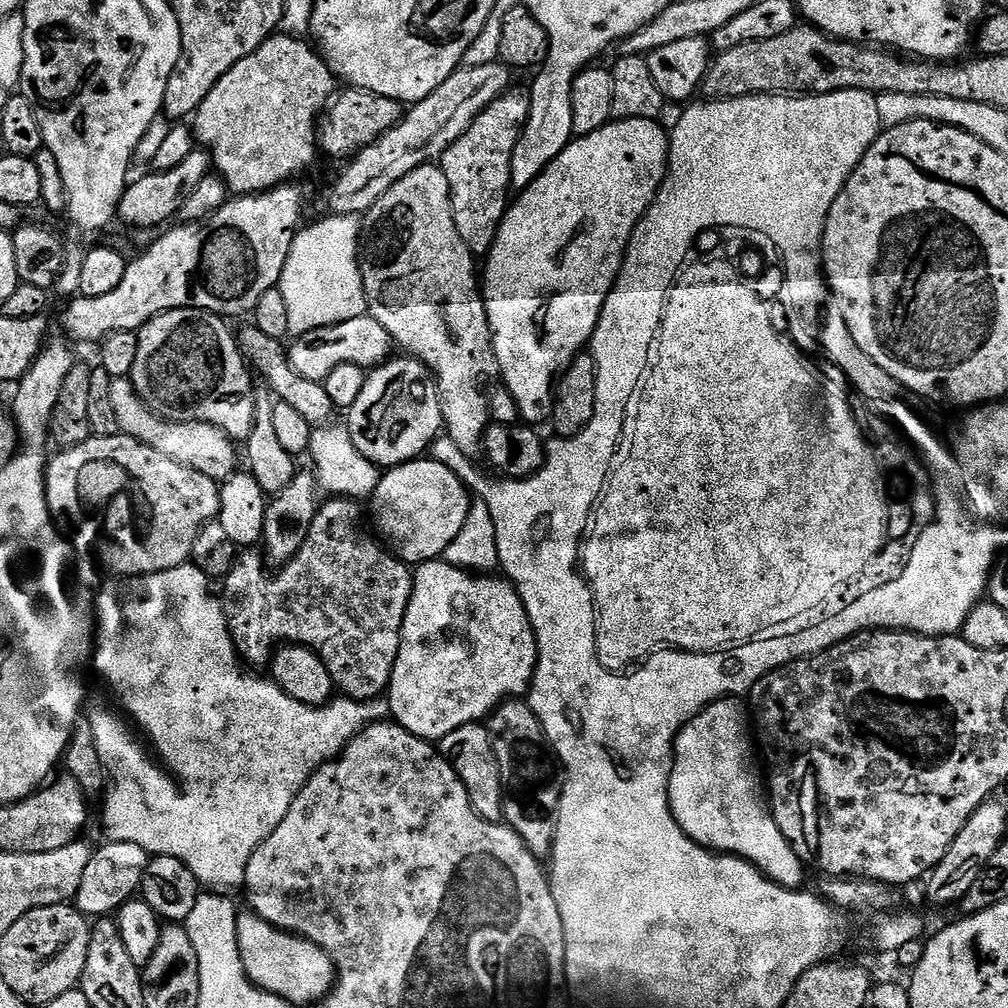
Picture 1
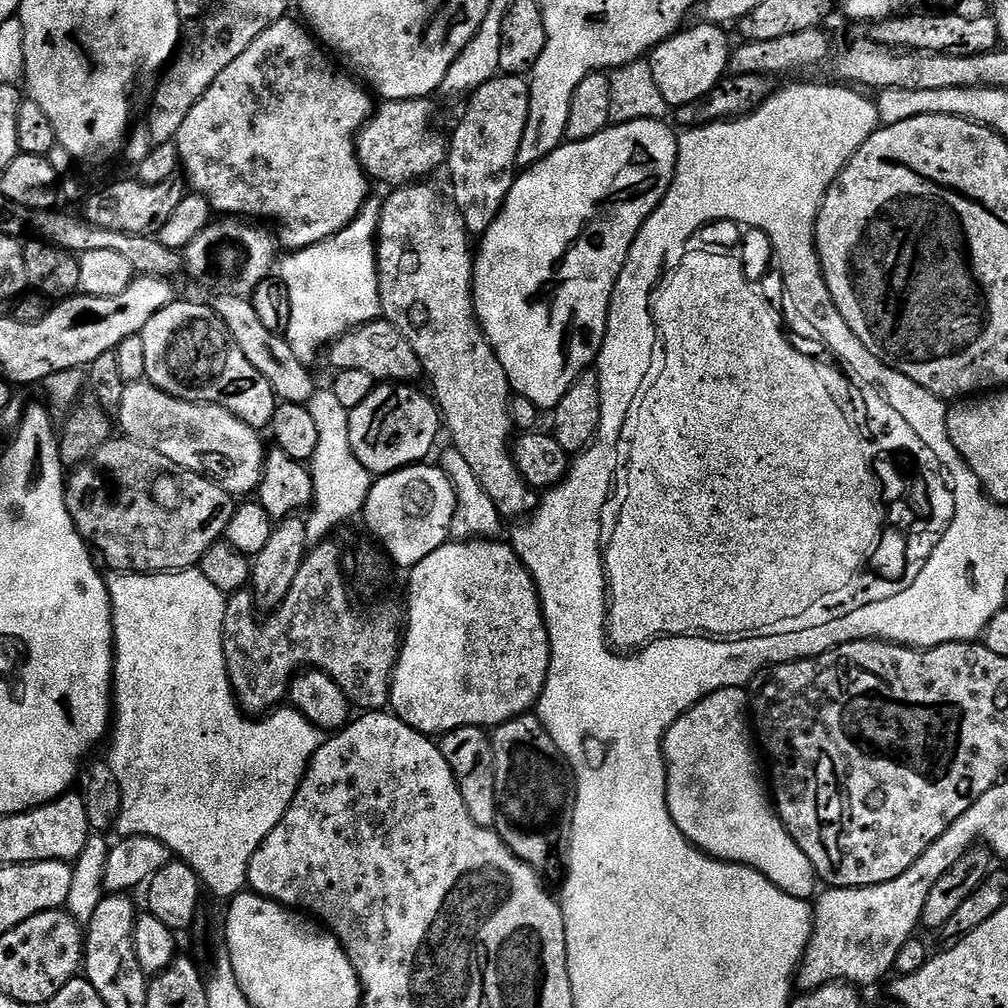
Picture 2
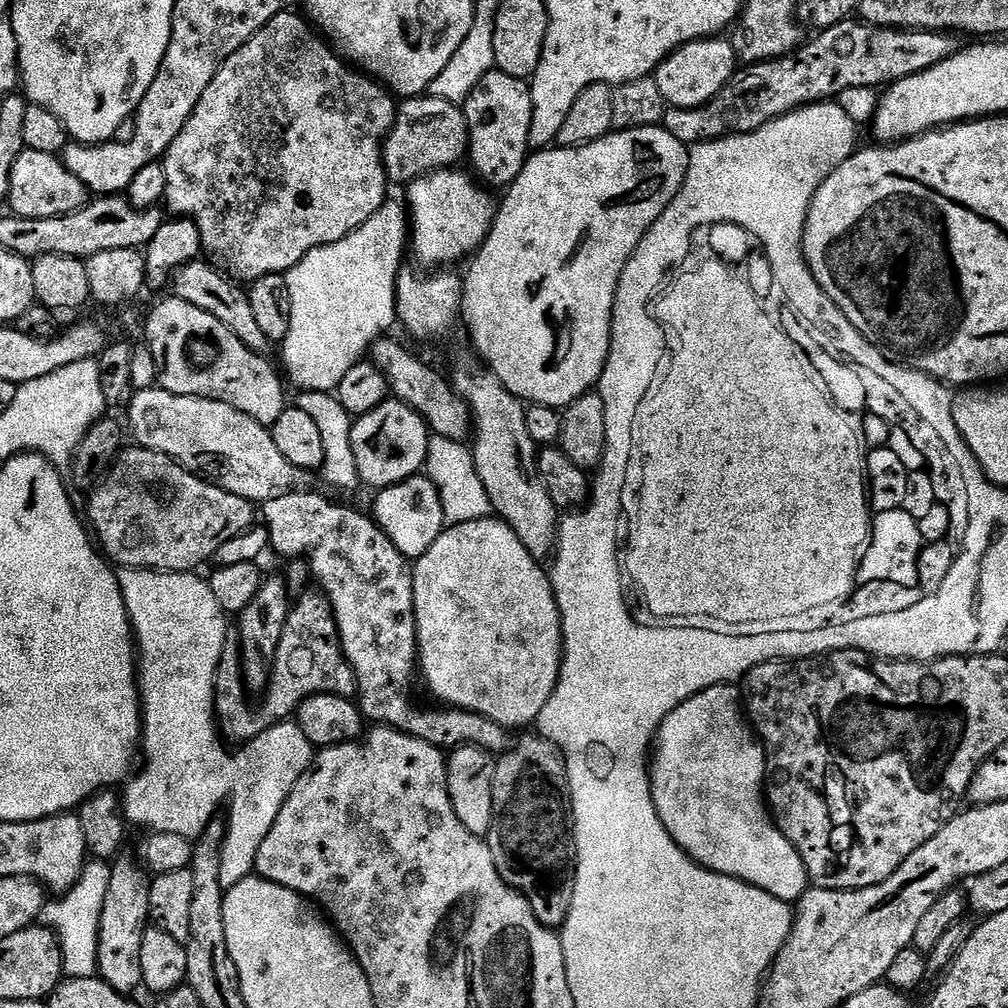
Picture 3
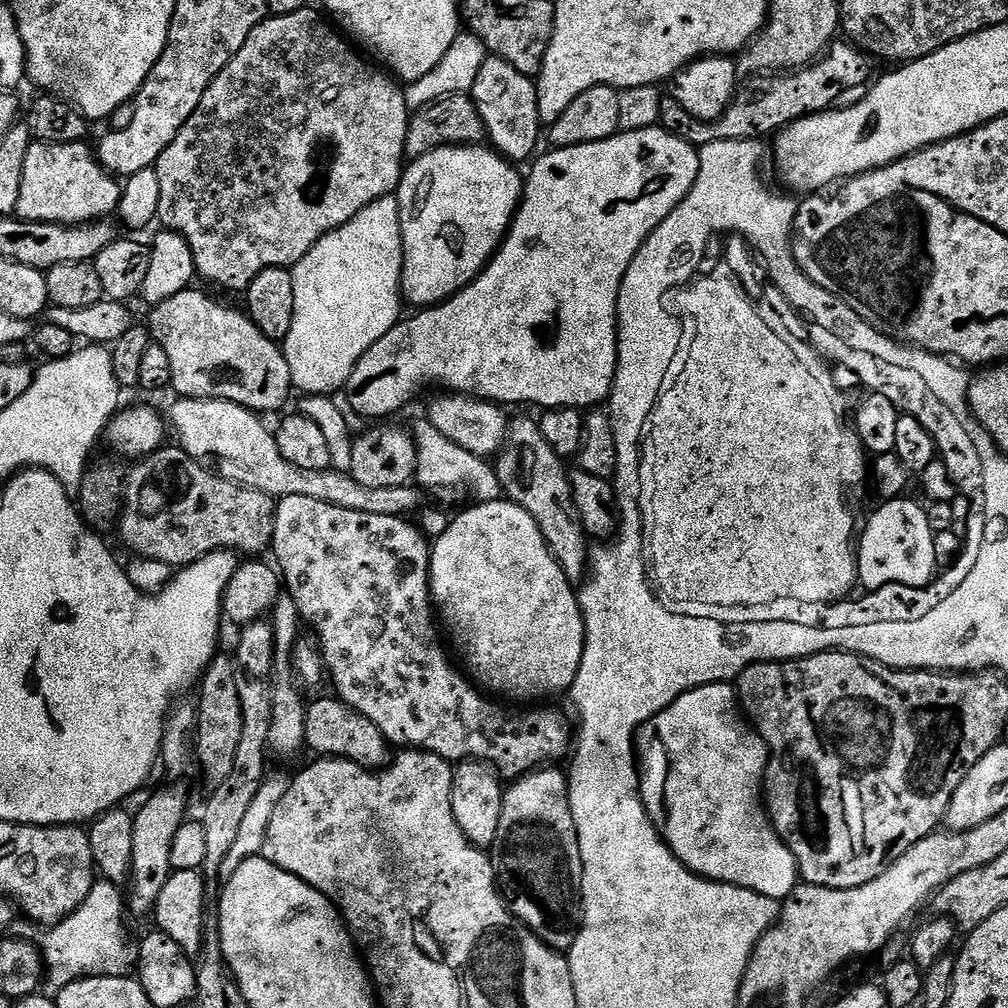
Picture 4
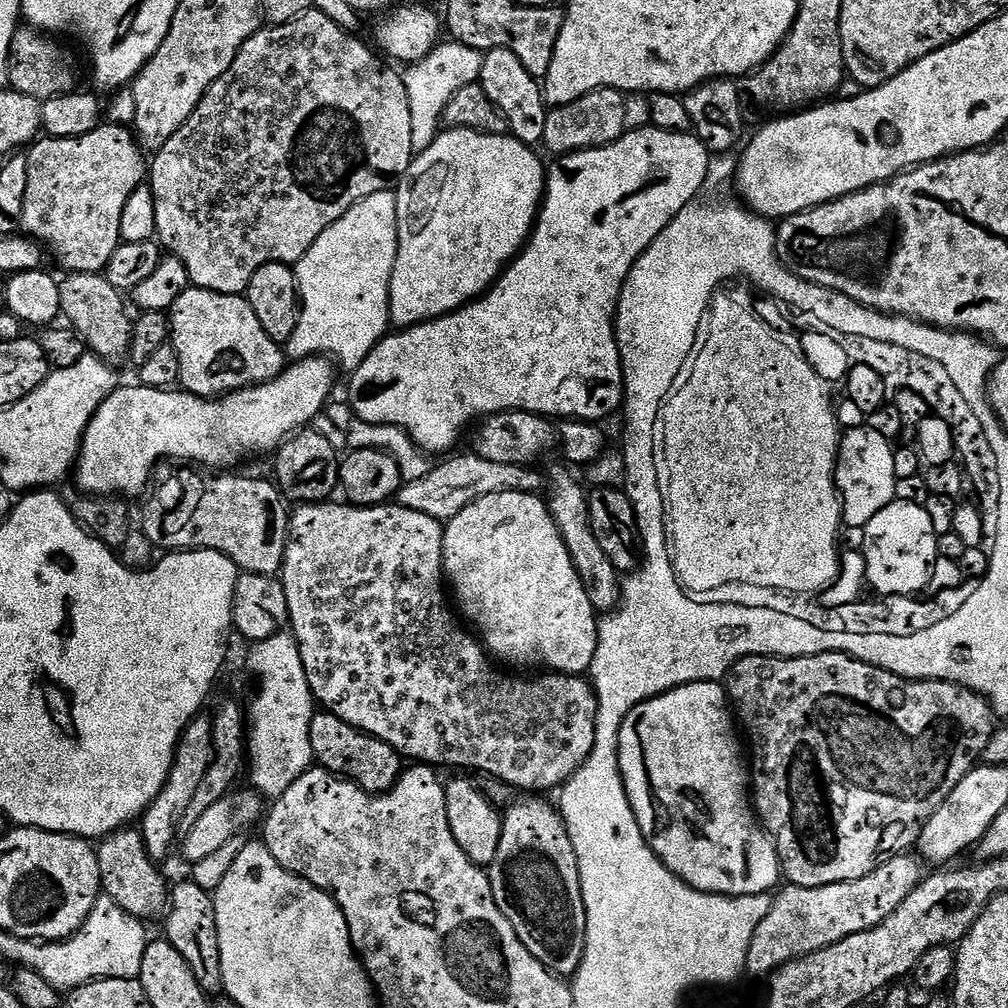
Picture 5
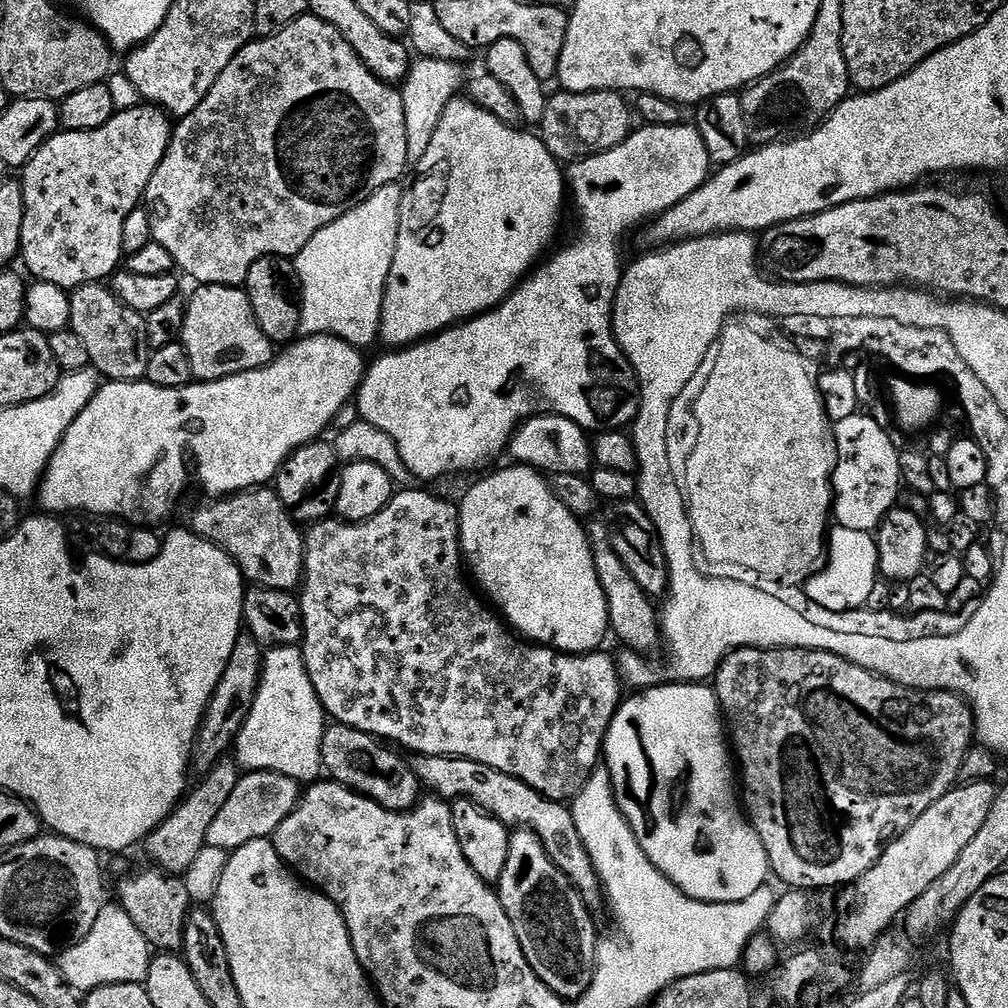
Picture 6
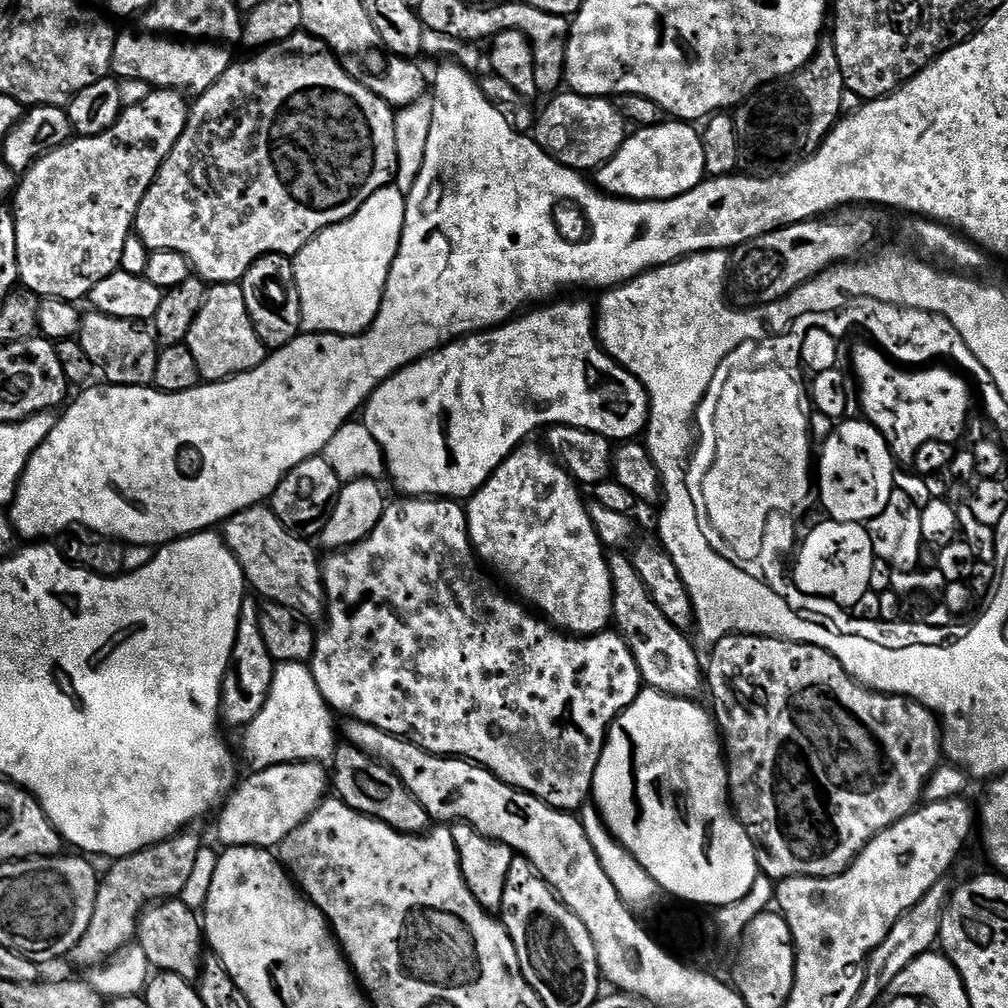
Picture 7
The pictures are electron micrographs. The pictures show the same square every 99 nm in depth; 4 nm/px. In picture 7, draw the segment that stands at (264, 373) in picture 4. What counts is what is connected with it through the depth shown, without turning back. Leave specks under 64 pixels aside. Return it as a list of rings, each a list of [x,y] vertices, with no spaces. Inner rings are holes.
[[[213,284],[208,289],[208,297],[198,318],[194,320],[188,331],[186,341],[190,354],[194,354],[194,362],[198,362],[198,370],[205,381],[228,380],[243,372],[254,370],[262,366],[262,362],[270,354],[269,349],[258,338],[254,322],[246,310],[246,298],[240,284]]]

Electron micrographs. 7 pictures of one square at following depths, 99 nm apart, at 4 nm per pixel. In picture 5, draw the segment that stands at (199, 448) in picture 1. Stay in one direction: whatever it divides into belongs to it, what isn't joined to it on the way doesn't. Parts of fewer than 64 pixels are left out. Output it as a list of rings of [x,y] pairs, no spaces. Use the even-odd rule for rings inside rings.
[[[476,452],[455,456],[443,459],[446,461],[442,464],[433,465],[431,471],[422,478],[401,485],[396,495],[397,503],[406,509],[418,510],[419,513],[429,514],[435,520],[447,522],[456,517],[470,502],[485,497],[486,494],[524,492],[535,495],[545,489],[545,475],[536,471],[536,468],[522,464],[492,462]]]

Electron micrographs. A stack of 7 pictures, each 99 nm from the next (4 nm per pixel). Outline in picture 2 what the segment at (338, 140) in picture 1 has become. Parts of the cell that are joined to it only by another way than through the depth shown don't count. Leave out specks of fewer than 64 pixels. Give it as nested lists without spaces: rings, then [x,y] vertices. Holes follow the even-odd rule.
[[[402,99],[383,101],[373,111],[373,116],[363,125],[356,138],[356,156],[361,168],[373,181],[380,181],[389,188],[407,187],[425,179],[436,168],[440,169],[447,161],[447,139],[432,130],[434,110],[429,99]]]

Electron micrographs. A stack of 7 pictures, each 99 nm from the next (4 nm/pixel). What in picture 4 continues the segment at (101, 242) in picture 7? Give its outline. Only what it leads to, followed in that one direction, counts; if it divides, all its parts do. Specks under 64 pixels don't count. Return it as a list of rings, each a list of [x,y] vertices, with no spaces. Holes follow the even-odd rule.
[[[34,142],[30,150],[26,150],[26,167],[22,170],[22,195],[18,197],[18,206],[16,207],[16,216],[21,220],[33,220],[34,222],[50,222],[51,224],[90,224],[93,220],[102,220],[111,217],[117,211],[120,202],[121,181],[113,178],[105,172],[98,159],[97,153],[88,149],[87,143],[78,144],[42,144]]]

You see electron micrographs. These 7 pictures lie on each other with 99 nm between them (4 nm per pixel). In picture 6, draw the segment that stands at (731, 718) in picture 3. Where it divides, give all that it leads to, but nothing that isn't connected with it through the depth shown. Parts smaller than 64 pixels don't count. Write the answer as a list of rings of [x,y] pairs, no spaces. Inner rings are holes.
[[[668,682],[672,684],[657,683],[655,686],[637,691],[623,701],[616,709],[616,715],[612,717],[612,725],[608,733],[604,735],[604,747],[602,760],[608,769],[612,779],[612,790],[616,793],[616,804],[620,813],[624,815],[628,825],[632,827],[632,833],[640,843],[640,848],[646,854],[646,858],[668,881],[686,893],[690,898],[701,900],[707,904],[729,904],[730,902],[742,902],[758,890],[766,882],[766,868],[763,863],[756,861],[757,849],[754,847],[754,829],[745,813],[742,804],[728,793],[728,783],[732,780],[732,768],[734,772],[734,756],[730,751],[730,740],[726,735],[726,721],[722,715],[720,699],[715,691],[704,682]]]

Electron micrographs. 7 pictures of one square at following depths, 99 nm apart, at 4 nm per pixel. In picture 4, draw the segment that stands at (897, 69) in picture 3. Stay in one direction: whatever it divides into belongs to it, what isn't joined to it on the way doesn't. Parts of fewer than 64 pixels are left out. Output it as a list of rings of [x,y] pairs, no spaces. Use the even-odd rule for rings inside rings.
[[[851,42],[840,43],[829,44],[827,52],[807,68],[792,70],[787,74],[764,74],[741,83],[736,89],[736,97],[717,120],[694,118],[674,97],[664,94],[661,98],[659,127],[686,142],[703,146],[719,140],[760,140],[764,136],[771,137],[796,120],[827,112],[847,92],[860,87],[863,89],[873,79],[873,61],[868,53],[860,51]]]

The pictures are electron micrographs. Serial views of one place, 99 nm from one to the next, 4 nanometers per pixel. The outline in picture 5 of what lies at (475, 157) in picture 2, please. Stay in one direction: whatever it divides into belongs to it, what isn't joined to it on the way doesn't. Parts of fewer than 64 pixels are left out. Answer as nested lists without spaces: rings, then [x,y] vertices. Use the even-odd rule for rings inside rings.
[[[492,48],[485,52],[478,83],[493,106],[503,113],[511,135],[529,146],[539,145],[543,141],[549,109],[542,95],[542,84],[537,77],[528,73],[522,62],[518,62],[518,54],[505,48]]]

